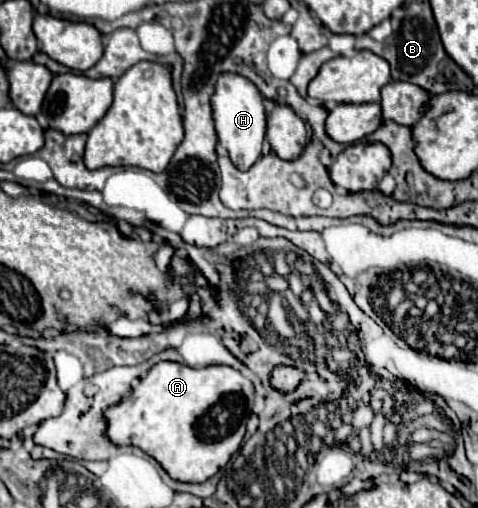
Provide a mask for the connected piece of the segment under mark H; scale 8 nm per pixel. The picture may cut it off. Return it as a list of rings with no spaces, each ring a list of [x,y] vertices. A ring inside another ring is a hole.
[[[222,74],[212,96],[212,108],[218,140],[228,150],[232,164],[238,170],[250,170],[254,162],[262,156],[262,144],[266,136],[266,112],[262,94],[246,78],[238,74]]]

